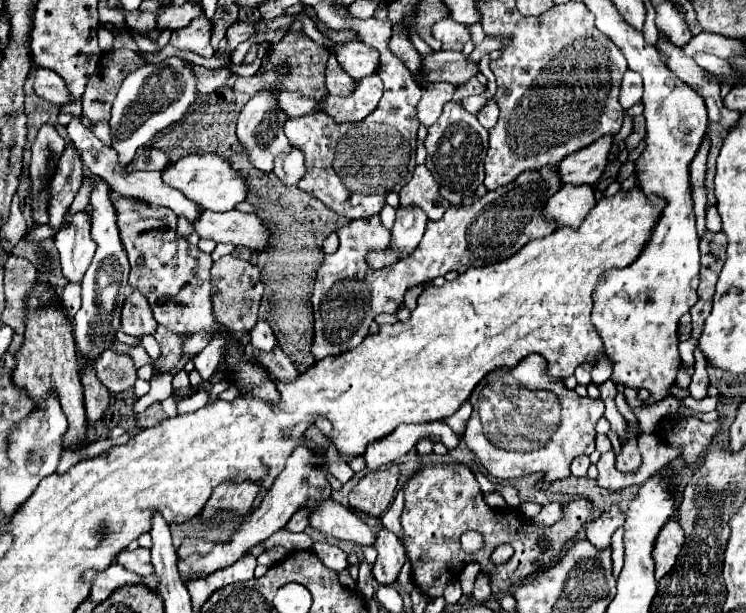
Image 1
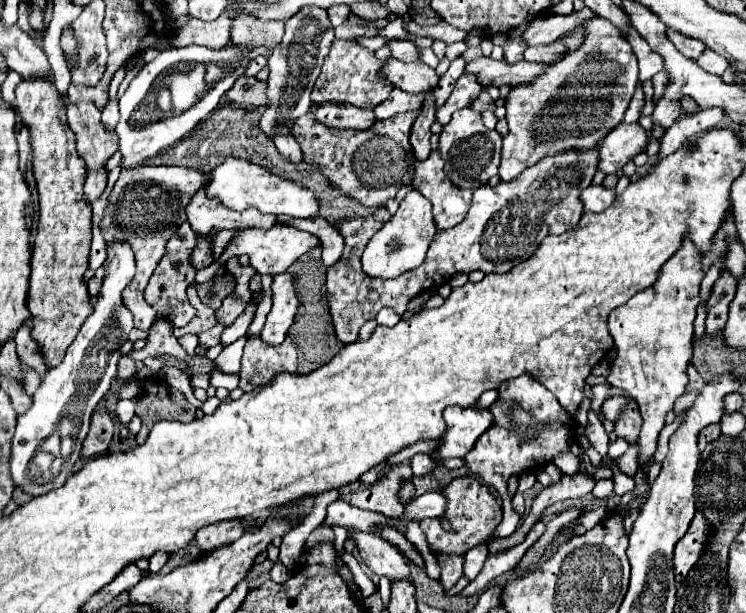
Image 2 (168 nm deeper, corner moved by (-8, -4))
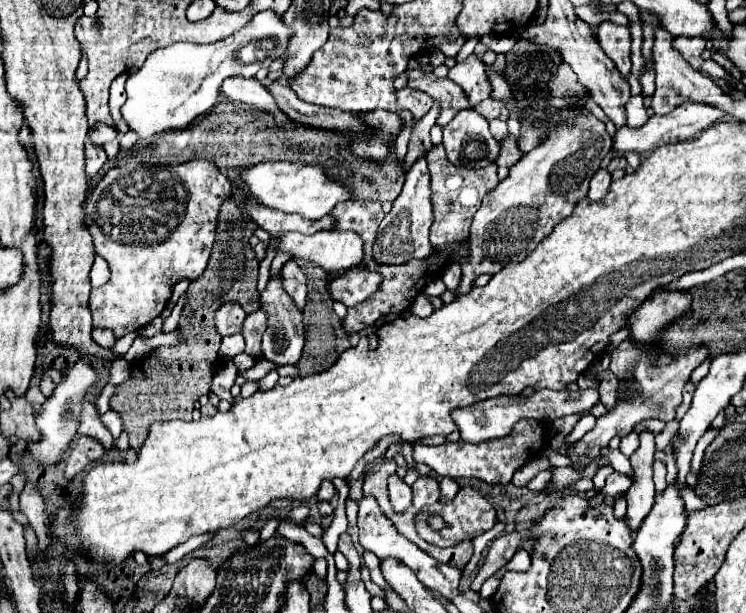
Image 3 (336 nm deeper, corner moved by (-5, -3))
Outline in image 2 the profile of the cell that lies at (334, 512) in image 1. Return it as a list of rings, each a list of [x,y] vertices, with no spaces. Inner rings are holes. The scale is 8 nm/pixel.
[[[356,533],[354,539],[358,545],[358,551],[362,553],[362,559],[376,575],[388,577],[390,581],[412,583],[410,567],[404,555],[396,551],[396,547],[392,547],[390,543],[384,543],[384,539],[380,539],[380,535],[374,535],[374,533]]]

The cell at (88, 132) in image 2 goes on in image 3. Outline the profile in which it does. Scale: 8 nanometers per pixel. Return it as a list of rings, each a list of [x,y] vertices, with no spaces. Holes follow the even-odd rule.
[[[97,122],[95,126],[89,128],[89,138],[91,140],[115,140],[117,138],[117,130],[113,126],[105,126],[101,122]]]

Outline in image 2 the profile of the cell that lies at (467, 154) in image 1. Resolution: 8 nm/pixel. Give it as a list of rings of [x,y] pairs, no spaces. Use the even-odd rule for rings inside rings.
[[[470,107],[460,109],[452,115],[452,121],[444,125],[440,133],[440,153],[442,159],[446,161],[444,171],[456,183],[456,187],[462,189],[474,189],[482,187],[488,183],[490,177],[498,175],[498,165],[500,165],[500,147],[502,147],[502,135],[494,129],[484,127],[480,113],[472,111]]]

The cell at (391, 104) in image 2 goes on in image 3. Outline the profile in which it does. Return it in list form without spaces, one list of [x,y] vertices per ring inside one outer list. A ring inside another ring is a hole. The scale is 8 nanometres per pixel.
[[[407,86],[397,90],[395,94],[397,94],[397,104],[401,108],[409,110],[415,120],[423,118],[427,114],[427,110],[433,106],[431,98],[425,92],[419,92],[419,90],[413,90],[413,88],[407,88]]]

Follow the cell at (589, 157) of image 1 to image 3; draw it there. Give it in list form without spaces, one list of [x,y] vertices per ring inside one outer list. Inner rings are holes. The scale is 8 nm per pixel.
[[[685,102],[685,106],[679,106],[677,110],[673,110],[671,114],[665,114],[665,116],[651,116],[647,120],[647,124],[643,124],[641,128],[629,128],[629,126],[621,126],[617,128],[615,136],[613,136],[613,152],[617,156],[625,156],[627,152],[653,152],[669,142],[677,142],[677,140],[687,140],[687,138],[693,138],[697,136],[701,130],[709,128],[713,122],[717,122],[721,118],[721,110],[713,108],[713,106],[705,106],[705,104],[699,104],[699,102]]]

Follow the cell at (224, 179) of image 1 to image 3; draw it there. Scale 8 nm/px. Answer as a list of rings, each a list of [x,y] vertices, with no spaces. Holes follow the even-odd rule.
[[[259,162],[253,166],[241,166],[239,168],[239,180],[247,186],[249,194],[269,206],[277,208],[281,212],[295,212],[301,214],[307,220],[319,220],[327,216],[337,202],[347,200],[351,194],[345,186],[339,182],[333,182],[325,176],[323,168],[311,166],[311,164],[293,164],[293,162]]]

